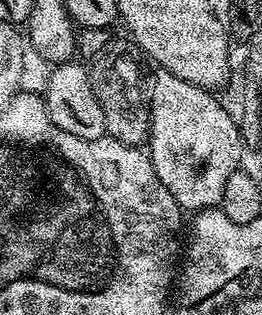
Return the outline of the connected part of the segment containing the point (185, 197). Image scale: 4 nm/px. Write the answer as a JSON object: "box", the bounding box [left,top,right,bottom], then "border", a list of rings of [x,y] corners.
{"box":[146,68,246,211],"border":[[[157,68],[156,78],[152,81],[152,93],[147,98],[149,123],[146,149],[154,163],[154,171],[158,179],[162,179],[162,187],[174,195],[180,204],[181,210],[199,211],[219,206],[222,199],[222,187],[226,187],[226,179],[235,169],[241,168],[240,152],[246,149],[245,143],[240,138],[240,127],[227,114],[223,104],[215,101],[213,94],[207,89],[198,87],[186,79],[178,79],[170,71]]]}

